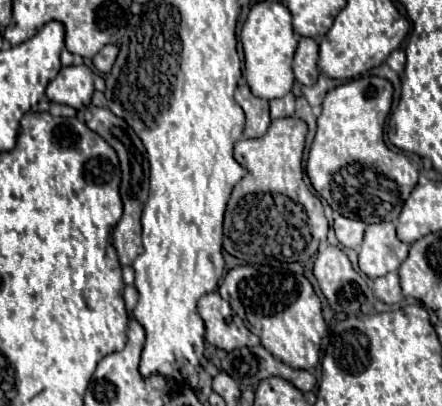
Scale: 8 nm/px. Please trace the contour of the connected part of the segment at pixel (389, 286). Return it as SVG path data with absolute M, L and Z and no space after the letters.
M389 273L389 275L377 277L375 285L373 285L373 293L383 303L389 303L389 305L399 303L403 299L401 287L399 287L399 275L397 273Z

